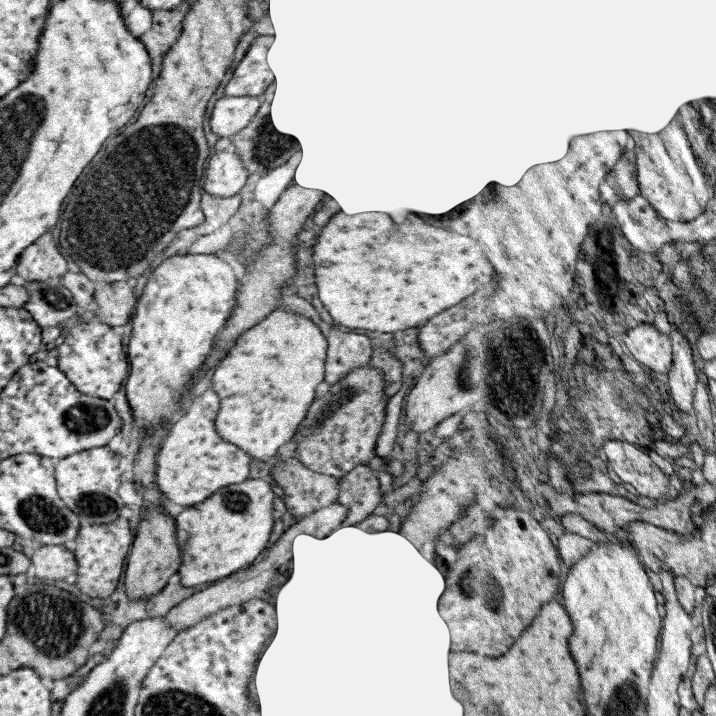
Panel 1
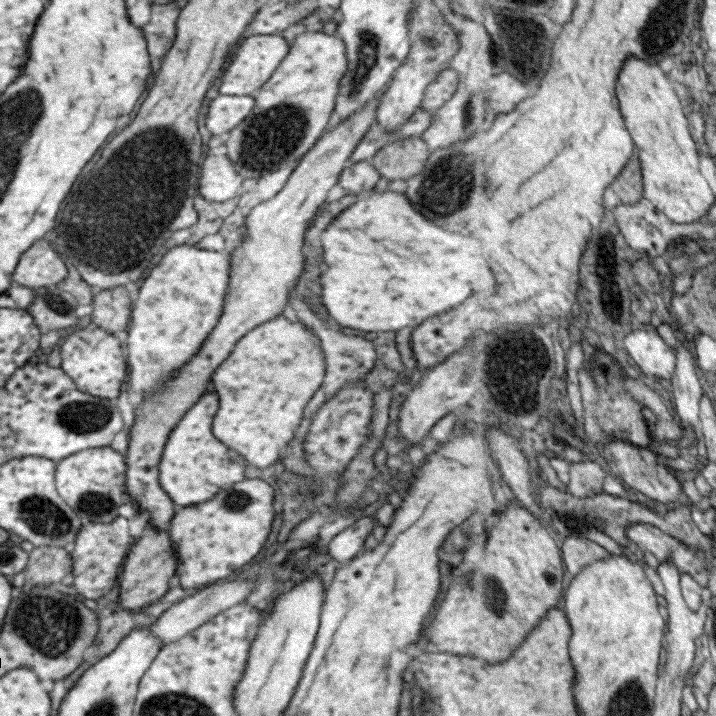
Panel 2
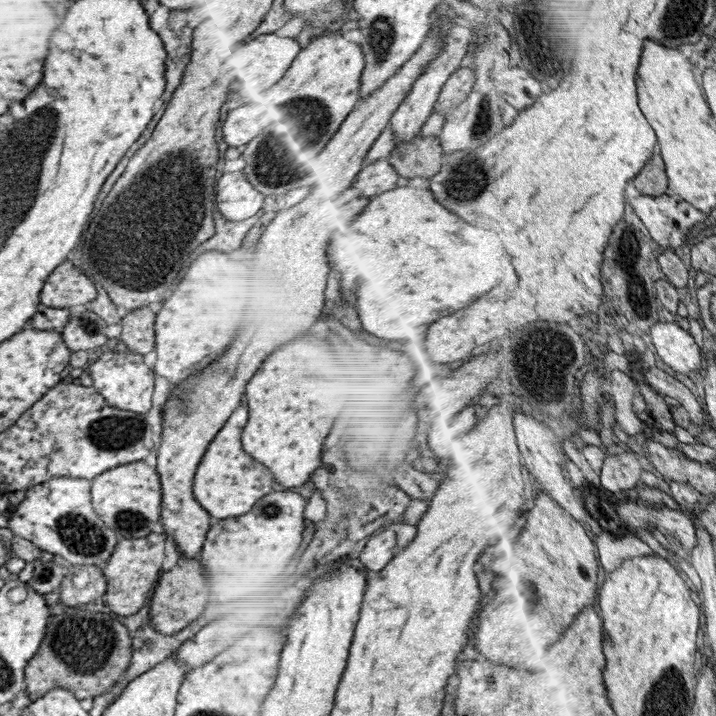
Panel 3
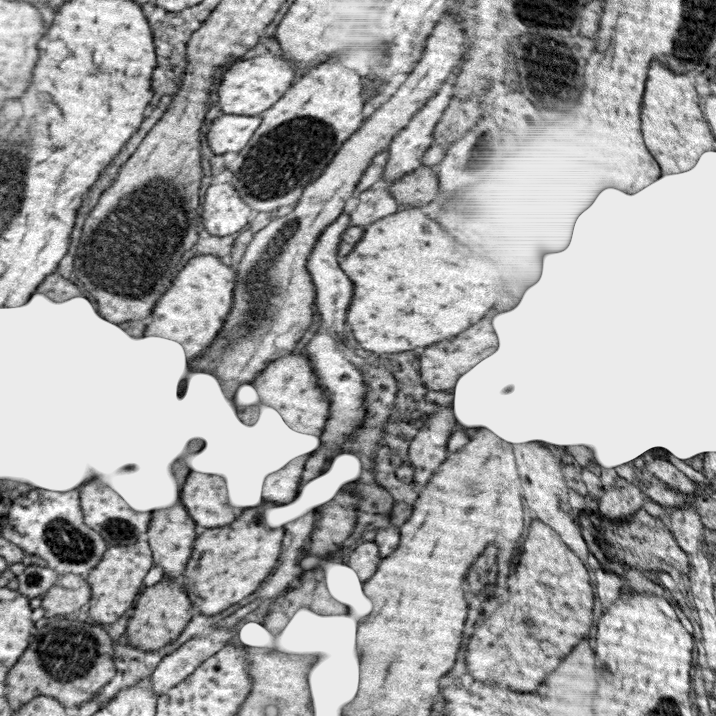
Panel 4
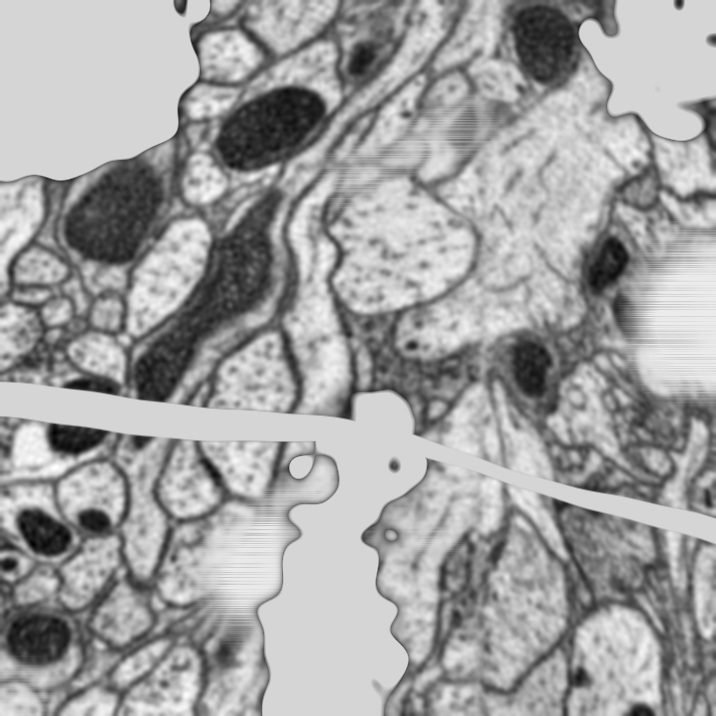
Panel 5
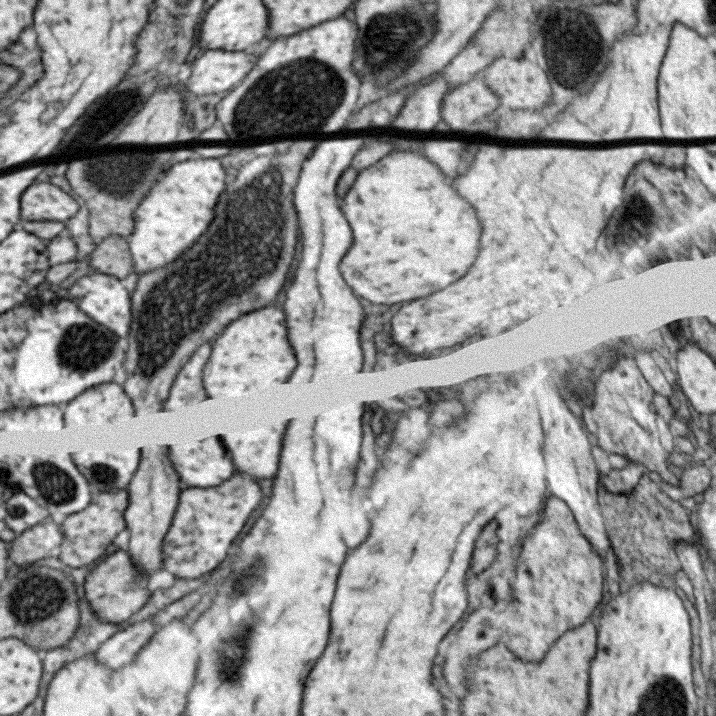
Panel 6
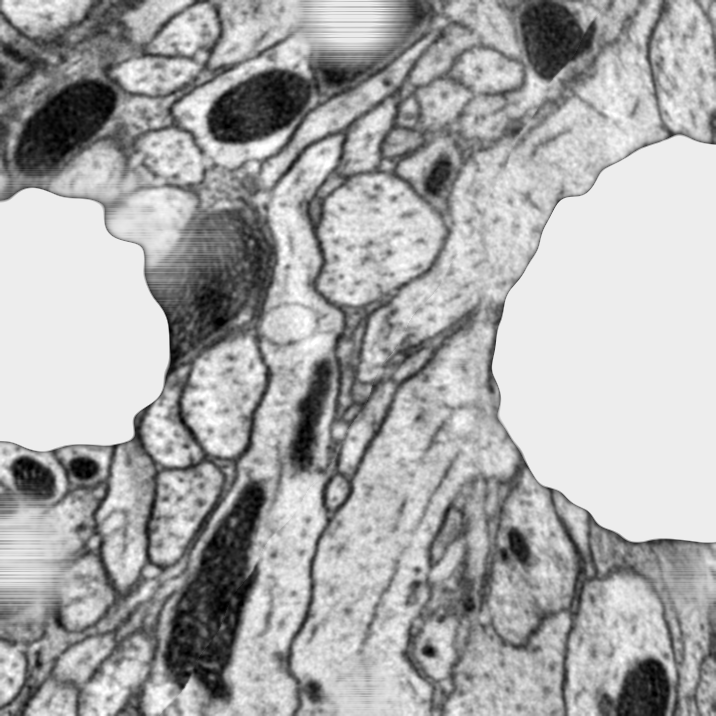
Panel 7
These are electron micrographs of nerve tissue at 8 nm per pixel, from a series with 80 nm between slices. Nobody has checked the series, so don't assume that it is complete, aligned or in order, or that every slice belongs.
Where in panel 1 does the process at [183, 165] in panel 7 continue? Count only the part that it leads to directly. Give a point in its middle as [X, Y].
[225, 175]

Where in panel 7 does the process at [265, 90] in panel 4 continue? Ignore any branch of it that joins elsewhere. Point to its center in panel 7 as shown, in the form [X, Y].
[198, 26]

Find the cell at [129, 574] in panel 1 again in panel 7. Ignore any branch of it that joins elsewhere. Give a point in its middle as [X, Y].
[83, 592]

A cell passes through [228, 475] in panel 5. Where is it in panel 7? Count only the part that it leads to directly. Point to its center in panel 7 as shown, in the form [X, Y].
[225, 385]

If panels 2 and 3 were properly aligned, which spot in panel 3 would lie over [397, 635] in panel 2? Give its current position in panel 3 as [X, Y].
[436, 642]

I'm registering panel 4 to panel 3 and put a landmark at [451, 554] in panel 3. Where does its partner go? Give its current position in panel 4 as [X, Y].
[438, 567]

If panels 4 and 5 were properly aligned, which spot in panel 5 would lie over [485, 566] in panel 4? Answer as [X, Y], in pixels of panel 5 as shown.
[461, 555]

